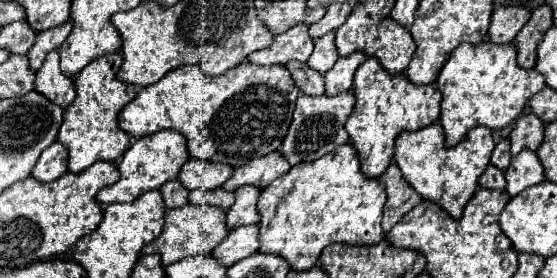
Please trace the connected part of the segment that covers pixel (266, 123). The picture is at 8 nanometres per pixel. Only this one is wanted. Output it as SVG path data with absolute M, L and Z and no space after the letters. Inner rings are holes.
M242 62L220 76L208 76L198 66L188 64L168 72L162 80L142 88L138 96L120 112L120 126L134 138L148 136L164 128L178 130L188 142L190 156L204 162L224 162L238 168L252 158L280 150L278 146L282 144L292 122L292 112L298 94L300 90L296 90L288 68L280 64L254 66L252 62Z

